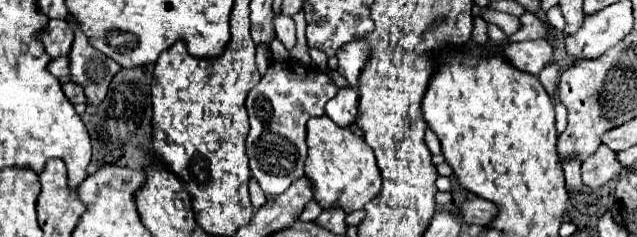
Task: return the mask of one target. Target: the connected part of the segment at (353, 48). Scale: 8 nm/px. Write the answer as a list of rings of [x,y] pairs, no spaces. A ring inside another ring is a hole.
[[[348,42],[340,52],[336,52],[338,58],[338,72],[346,78],[350,86],[358,84],[358,76],[362,72],[362,66],[368,58],[368,44],[366,42]]]

